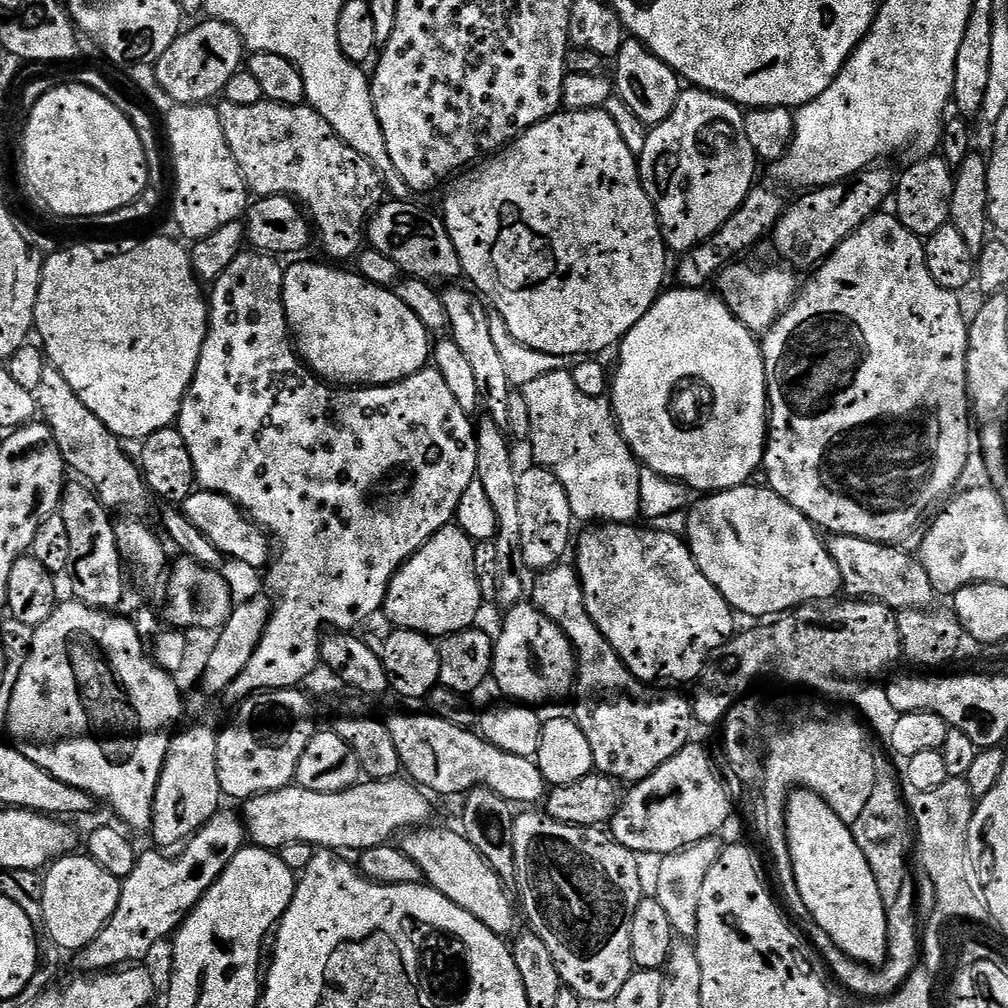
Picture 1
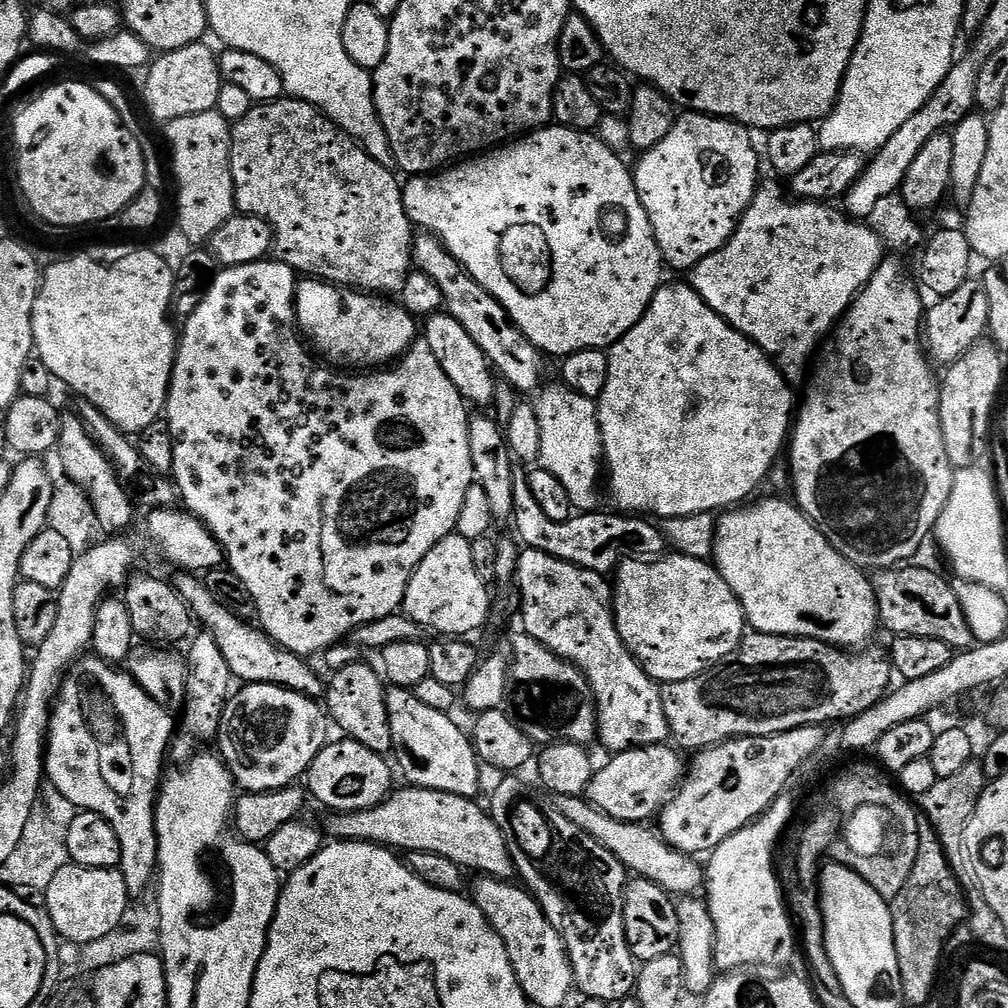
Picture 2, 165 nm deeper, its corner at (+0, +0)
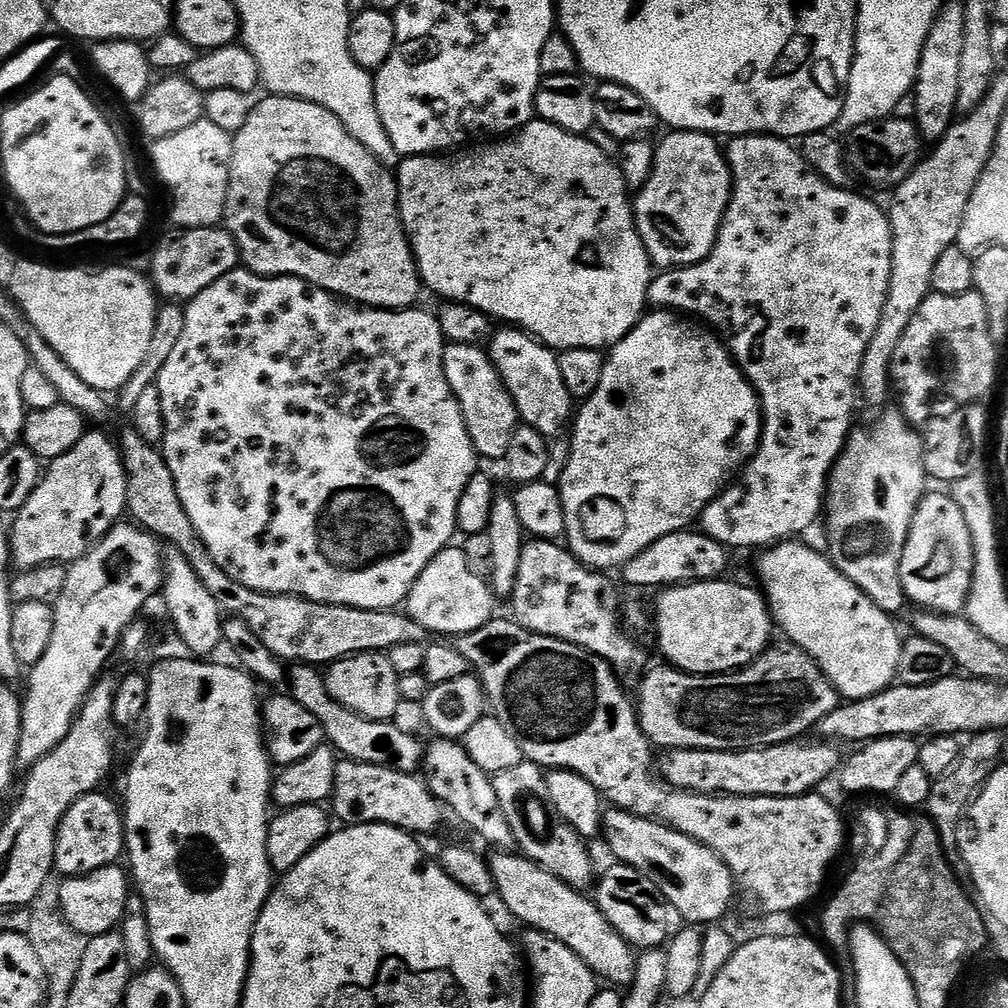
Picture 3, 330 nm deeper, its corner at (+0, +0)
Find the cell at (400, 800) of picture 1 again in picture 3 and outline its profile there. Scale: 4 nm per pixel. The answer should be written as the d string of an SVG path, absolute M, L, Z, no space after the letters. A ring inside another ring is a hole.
M500 850L495 855L490 860L496 883L495 895L500 896L505 910L514 919L528 924L524 926L531 931L545 932L550 934L550 938L558 938L558 942L570 946L570 950L574 950L574 954L578 954L578 958L582 958L582 962L586 962L586 966L601 981L609 980L607 983L612 986L632 983L636 973L637 953L622 938L622 934L610 926L595 899L588 897L587 900L583 891L570 887L550 874L550 870L538 866L523 854Z

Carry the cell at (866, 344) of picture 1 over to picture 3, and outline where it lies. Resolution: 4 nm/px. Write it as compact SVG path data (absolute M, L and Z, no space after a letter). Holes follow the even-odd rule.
M887 412L869 432L857 427L832 467L826 493L827 551L836 568L846 574L874 606L897 614L906 603L900 577L903 550L915 512L929 491L930 477L924 468L921 433L909 425L903 412Z

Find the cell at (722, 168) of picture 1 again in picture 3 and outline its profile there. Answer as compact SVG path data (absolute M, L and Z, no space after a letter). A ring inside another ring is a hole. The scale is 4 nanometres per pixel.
M672 130L664 141L659 141L654 166L646 186L634 196L636 229L646 246L653 265L660 270L673 266L697 264L708 257L720 233L724 211L732 201L732 168L721 141L707 132L682 132Z

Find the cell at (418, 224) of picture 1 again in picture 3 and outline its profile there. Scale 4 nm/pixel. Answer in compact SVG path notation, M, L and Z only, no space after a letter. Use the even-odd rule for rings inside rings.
M515 326L497 327L486 351L510 398L514 398L521 421L543 436L563 437L574 420L574 401L570 390L566 390L566 382L562 382L562 370L558 370L559 355L535 336Z

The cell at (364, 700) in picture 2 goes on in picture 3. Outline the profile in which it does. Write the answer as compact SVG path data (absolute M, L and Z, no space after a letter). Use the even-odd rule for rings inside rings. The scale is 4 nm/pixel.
M360 652L357 656L347 656L327 665L324 672L326 690L330 690L330 698L346 710L354 710L367 720L395 721L396 711L402 708L400 698L400 675L390 666L390 658L382 652Z

